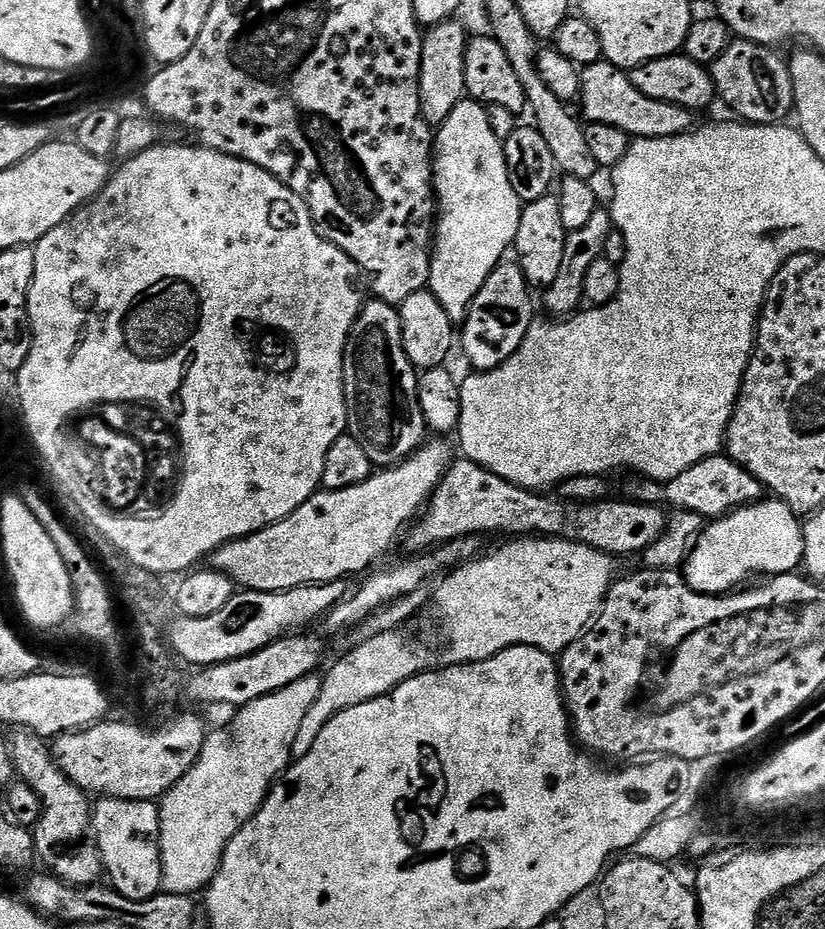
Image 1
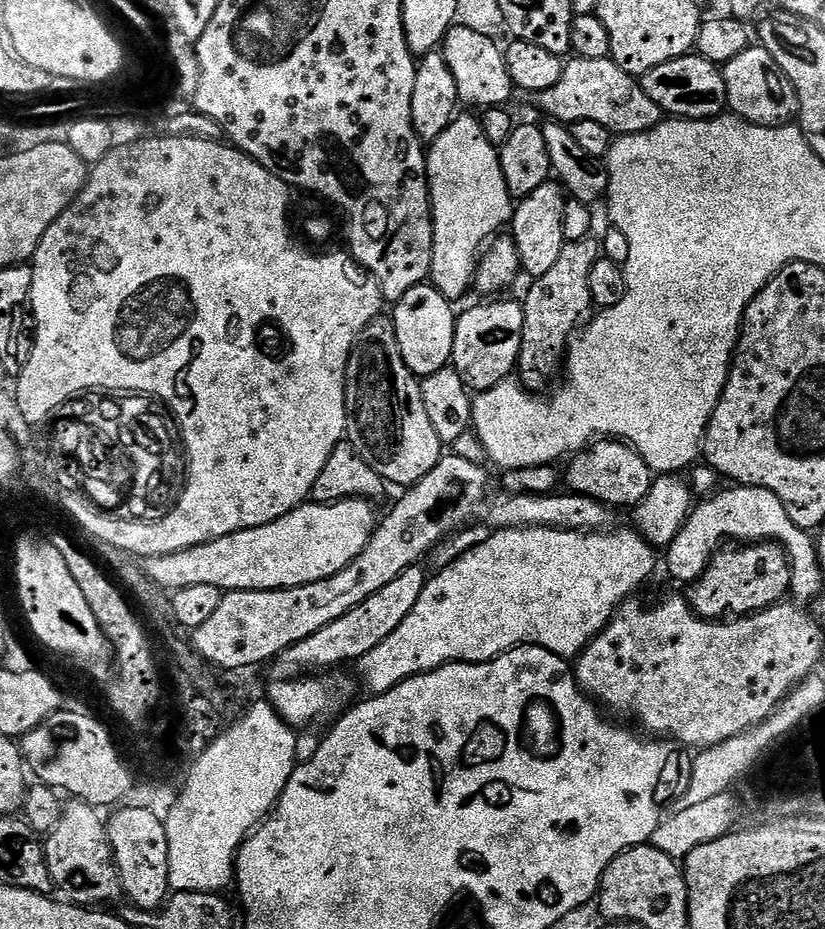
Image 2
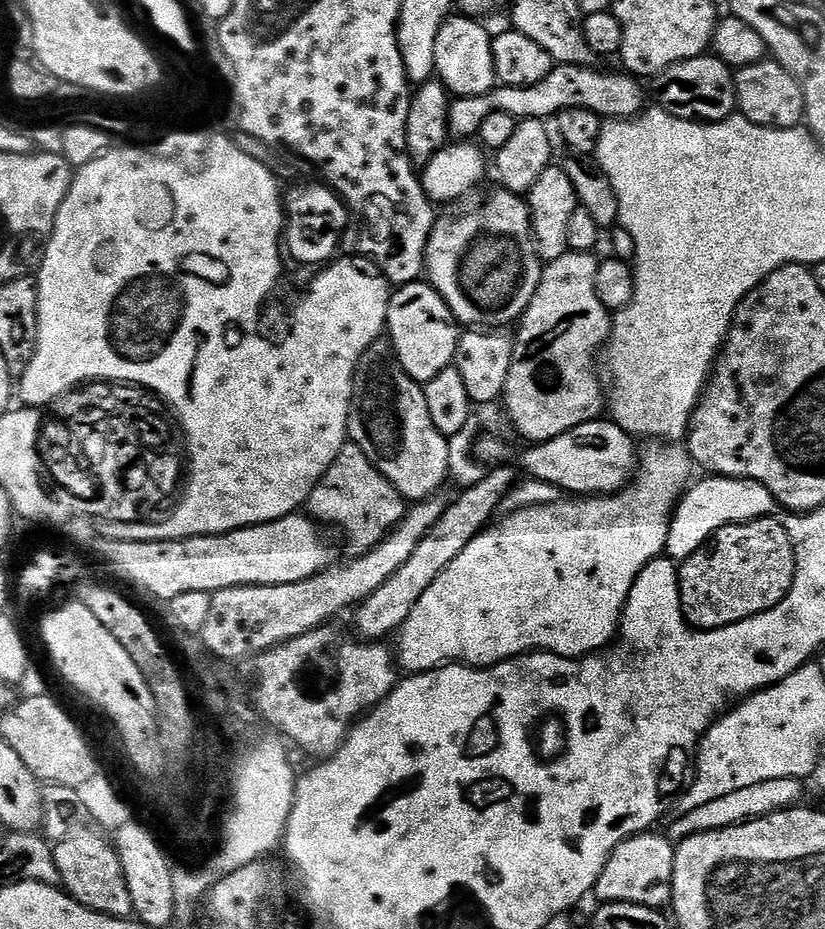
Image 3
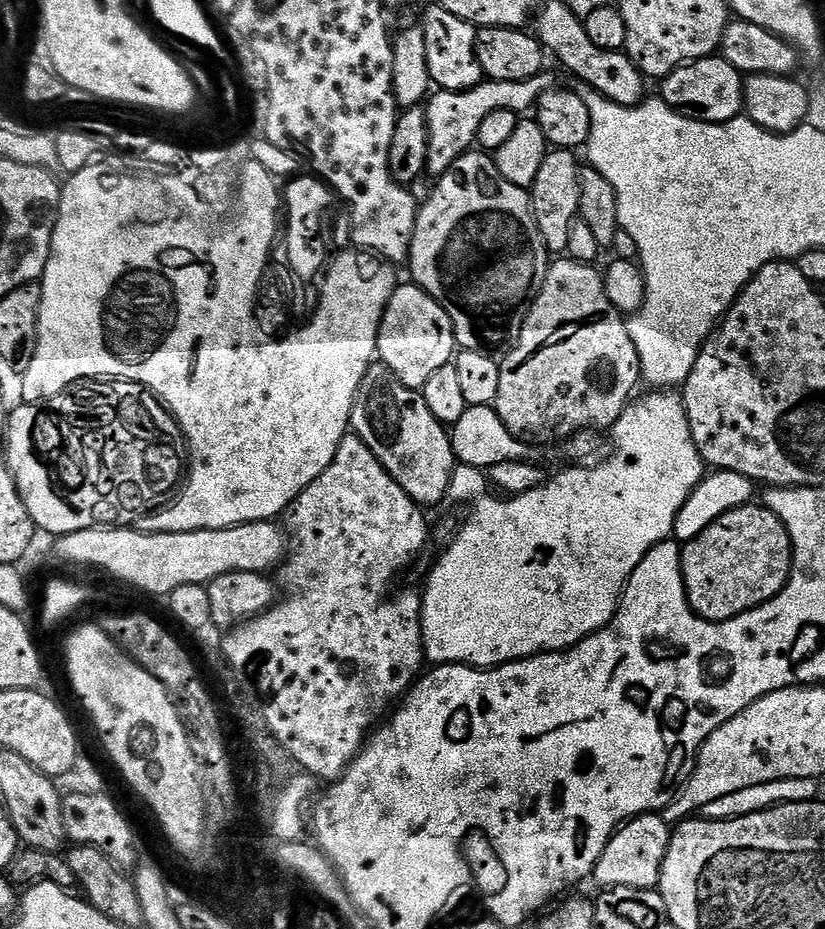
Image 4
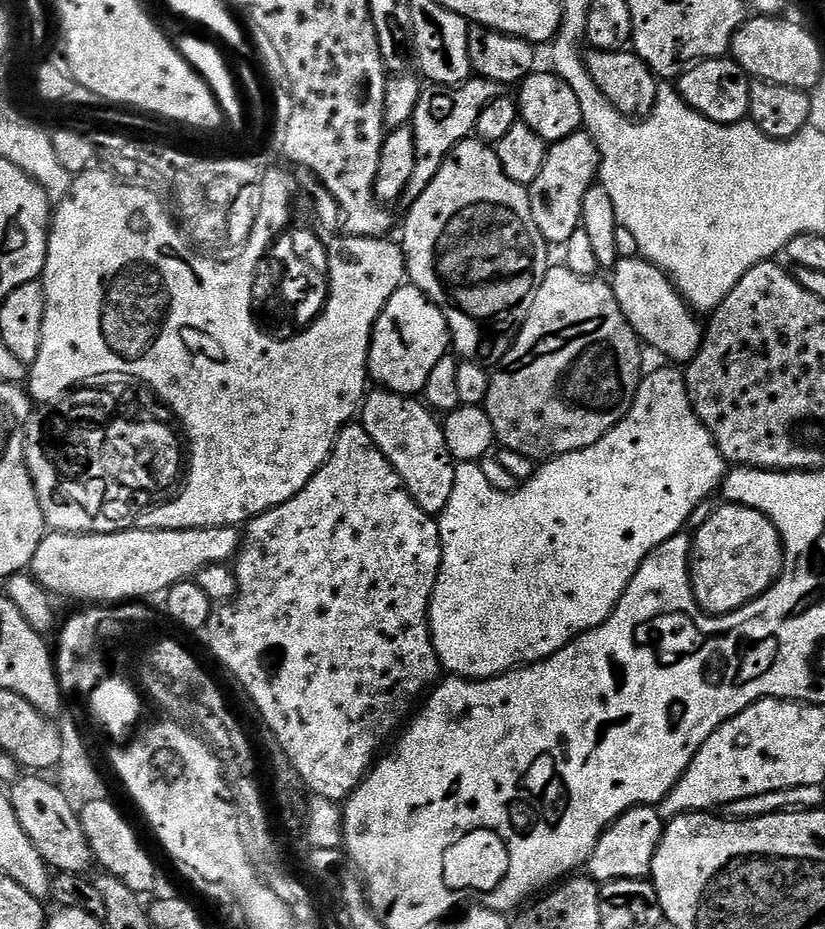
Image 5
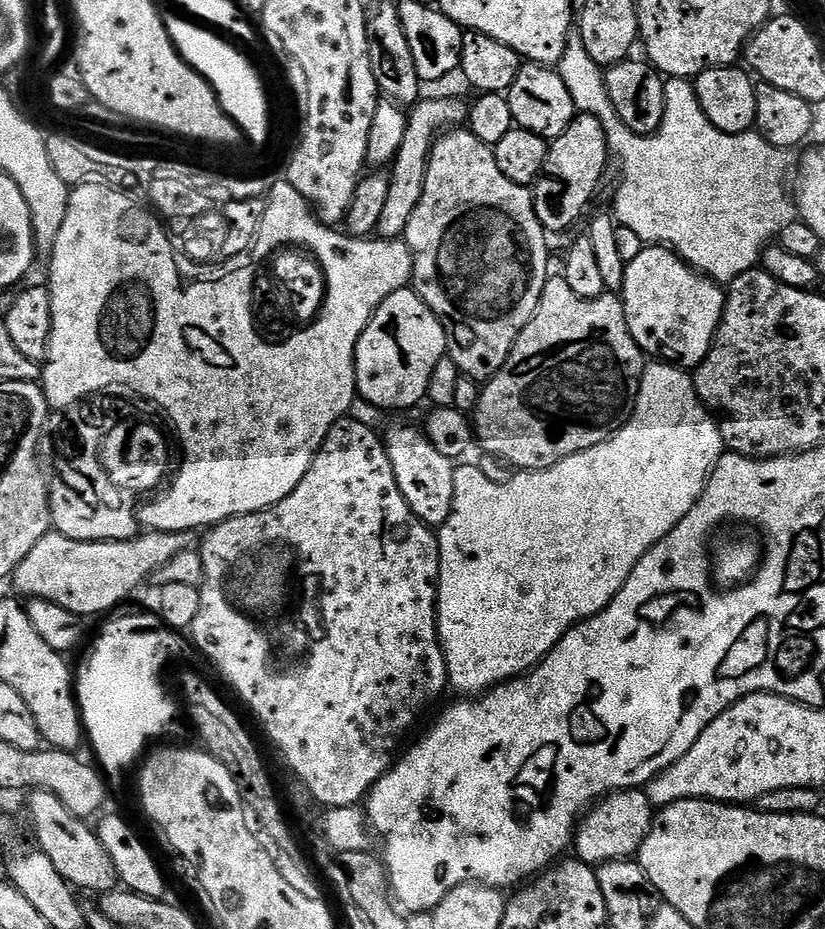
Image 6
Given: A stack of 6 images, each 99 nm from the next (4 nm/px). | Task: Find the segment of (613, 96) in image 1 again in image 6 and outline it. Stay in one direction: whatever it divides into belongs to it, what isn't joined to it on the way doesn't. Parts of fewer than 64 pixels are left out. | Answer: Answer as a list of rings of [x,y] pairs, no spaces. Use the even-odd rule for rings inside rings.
[[[432,96],[429,100],[421,98],[411,105],[406,122],[406,134],[402,137],[402,146],[398,146],[396,157],[392,160],[388,172],[390,191],[375,231],[379,239],[395,240],[403,237],[406,226],[410,222],[410,214],[414,214],[422,198],[428,169],[428,155],[432,152],[432,145],[435,144],[437,135],[463,125],[468,119],[468,110],[469,105],[463,104],[456,96]]]

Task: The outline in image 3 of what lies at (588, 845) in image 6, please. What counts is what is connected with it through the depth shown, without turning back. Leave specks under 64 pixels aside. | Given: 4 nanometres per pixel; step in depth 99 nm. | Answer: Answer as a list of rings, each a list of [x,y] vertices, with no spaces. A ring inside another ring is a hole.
[[[656,830],[640,832],[616,847],[596,883],[594,896],[597,896],[597,901],[641,904],[657,910],[667,909],[671,905],[676,849],[667,835],[659,836],[658,833]]]

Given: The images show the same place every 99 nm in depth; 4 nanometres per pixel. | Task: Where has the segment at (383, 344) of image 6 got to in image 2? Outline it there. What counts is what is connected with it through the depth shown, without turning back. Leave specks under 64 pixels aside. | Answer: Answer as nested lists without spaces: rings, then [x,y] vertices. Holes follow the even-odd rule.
[[[425,282],[406,290],[406,294],[395,301],[393,308],[396,309],[391,309],[390,315],[398,334],[398,350],[402,350],[408,369],[418,378],[423,378],[449,367],[458,315],[457,309],[452,309],[455,308],[453,301],[445,298],[432,283]]]

